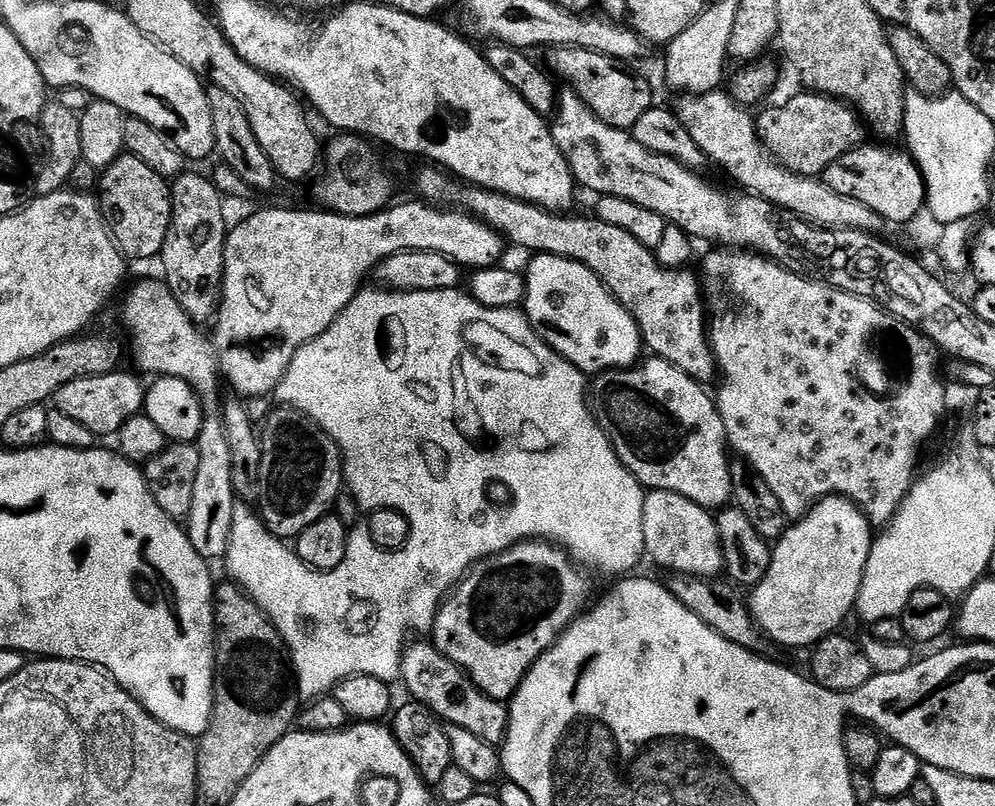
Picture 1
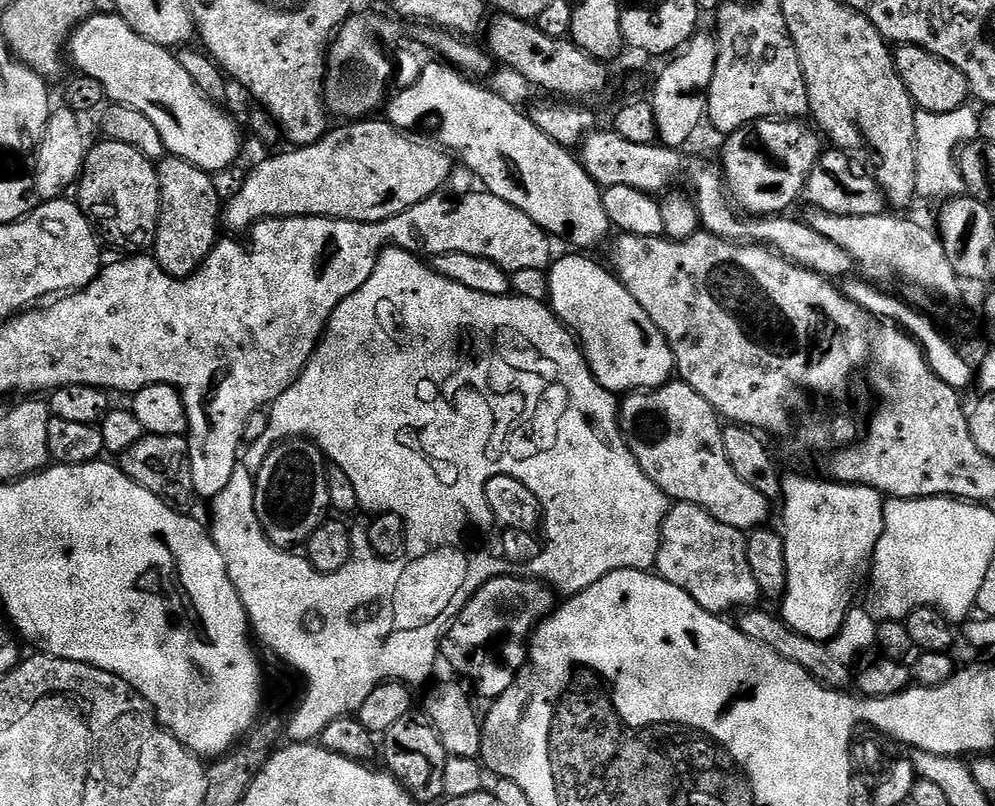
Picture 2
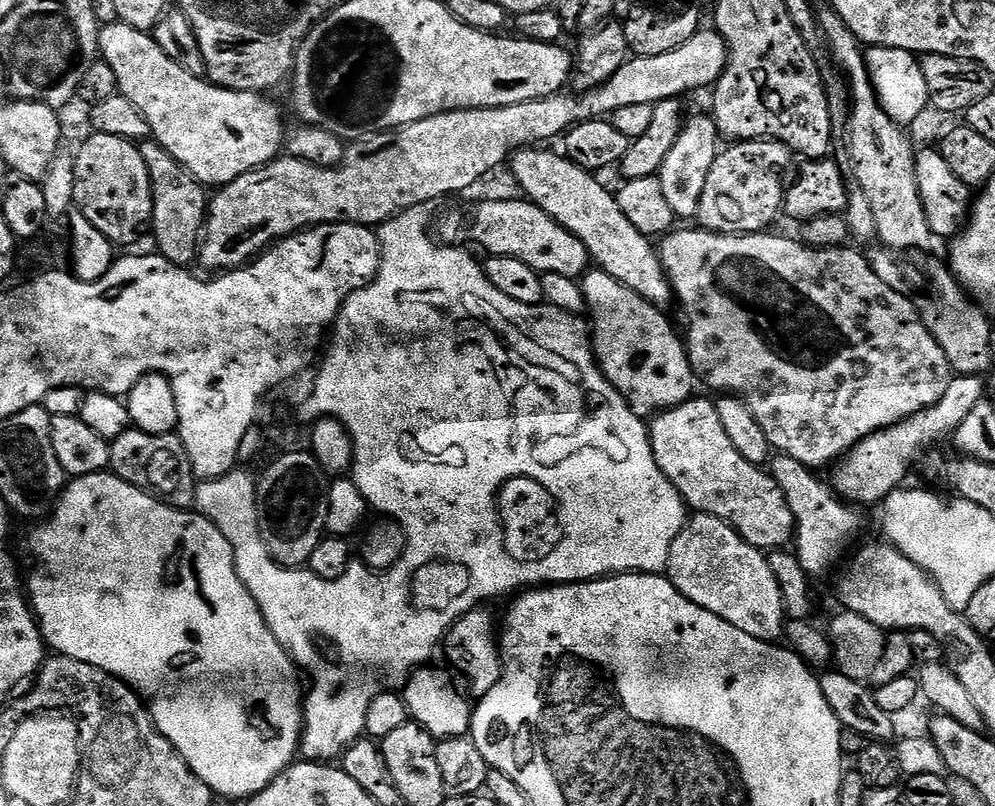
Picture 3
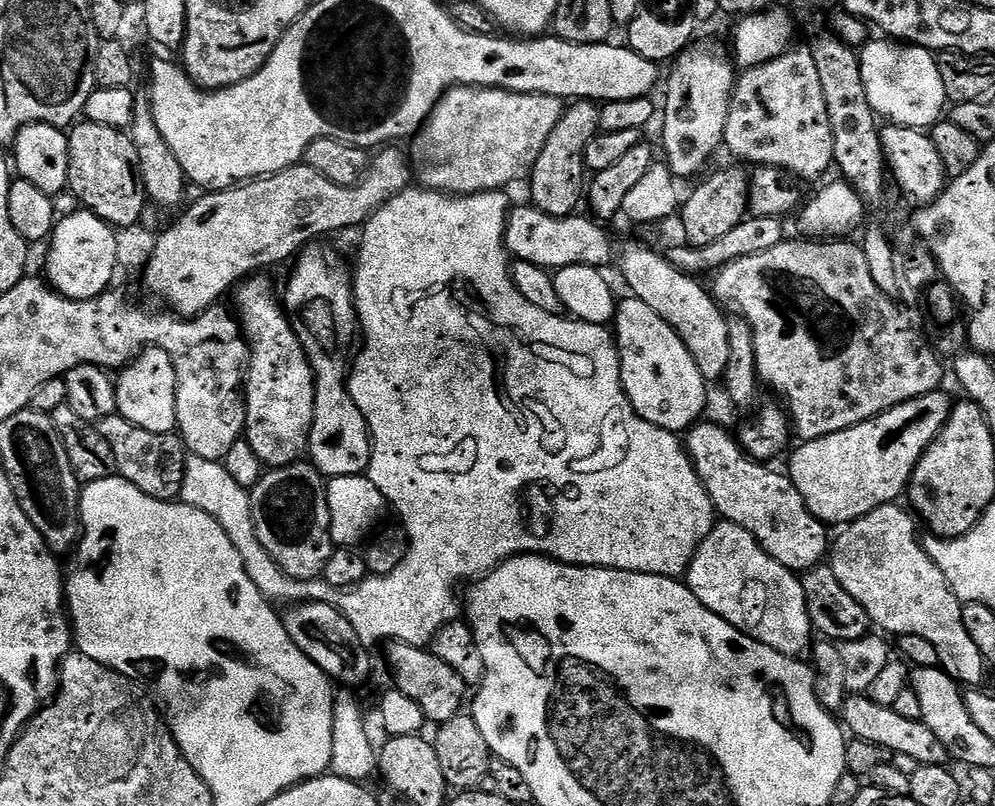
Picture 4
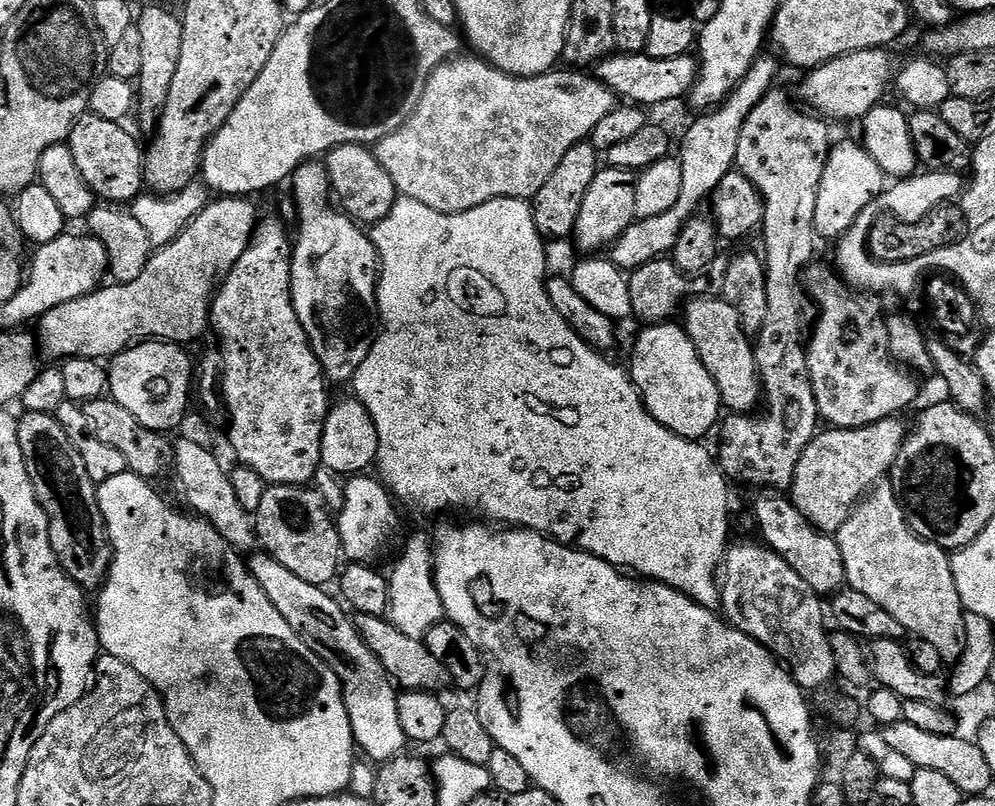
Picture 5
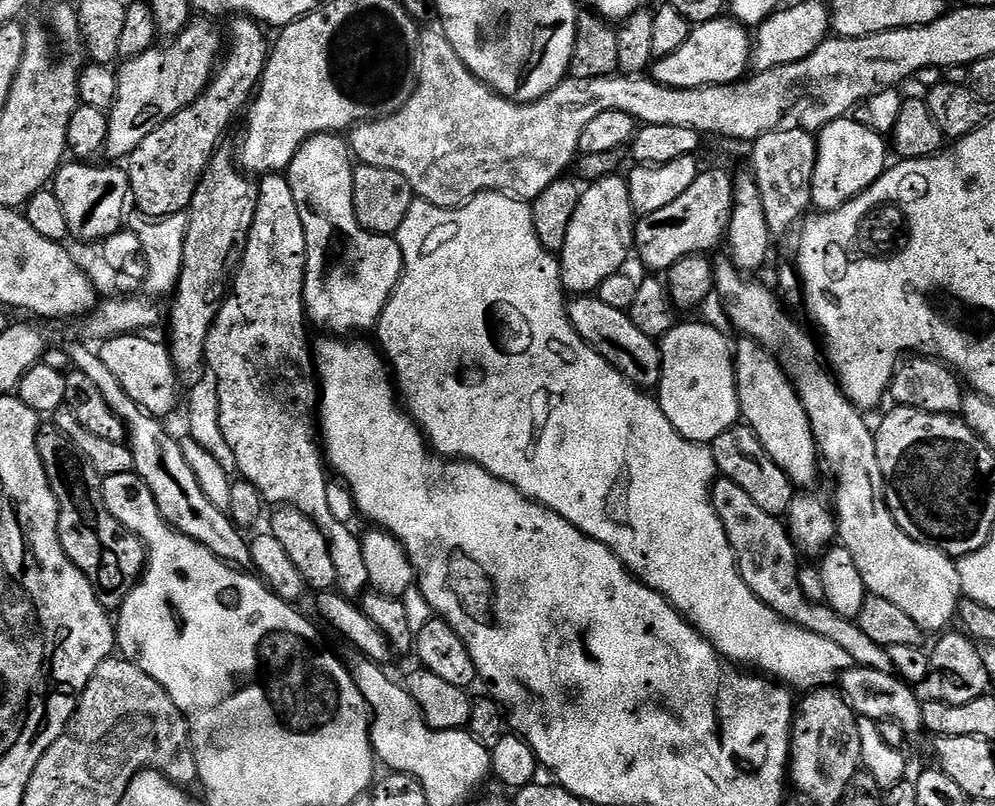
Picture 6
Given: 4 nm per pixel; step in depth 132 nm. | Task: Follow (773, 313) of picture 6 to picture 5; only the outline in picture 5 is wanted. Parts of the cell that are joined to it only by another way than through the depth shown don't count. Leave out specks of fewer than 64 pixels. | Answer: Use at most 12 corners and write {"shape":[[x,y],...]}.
{"shape":[[877,484],[835,533],[847,587],[959,660],[949,553]]}

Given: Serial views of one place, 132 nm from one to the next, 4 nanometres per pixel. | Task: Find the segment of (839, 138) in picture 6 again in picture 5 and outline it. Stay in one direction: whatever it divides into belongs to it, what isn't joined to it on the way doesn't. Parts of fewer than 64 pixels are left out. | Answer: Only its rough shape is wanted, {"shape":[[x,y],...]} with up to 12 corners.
{"shape":[[833,143],[814,206],[821,241],[839,241],[884,192],[863,143]]}

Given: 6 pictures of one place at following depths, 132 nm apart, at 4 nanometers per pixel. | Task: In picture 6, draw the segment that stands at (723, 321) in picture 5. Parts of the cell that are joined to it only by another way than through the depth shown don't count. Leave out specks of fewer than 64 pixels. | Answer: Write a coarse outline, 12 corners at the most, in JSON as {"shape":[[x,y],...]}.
{"shape":[[734,348],[743,423],[800,490],[822,457],[775,357]]}

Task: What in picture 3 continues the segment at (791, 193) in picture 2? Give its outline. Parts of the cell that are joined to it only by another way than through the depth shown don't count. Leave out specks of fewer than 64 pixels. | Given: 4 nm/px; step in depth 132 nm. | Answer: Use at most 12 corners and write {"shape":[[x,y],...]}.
{"shape":[[742,140],[710,166],[695,219],[726,236],[781,215],[794,153]]}

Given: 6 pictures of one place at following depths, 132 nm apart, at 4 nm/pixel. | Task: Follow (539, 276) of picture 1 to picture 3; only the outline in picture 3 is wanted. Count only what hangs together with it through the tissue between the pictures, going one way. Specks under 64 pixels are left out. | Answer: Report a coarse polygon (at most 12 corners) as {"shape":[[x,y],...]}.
{"shape":[[599,270],[583,277],[600,369],[648,418],[693,399],[681,333]]}

